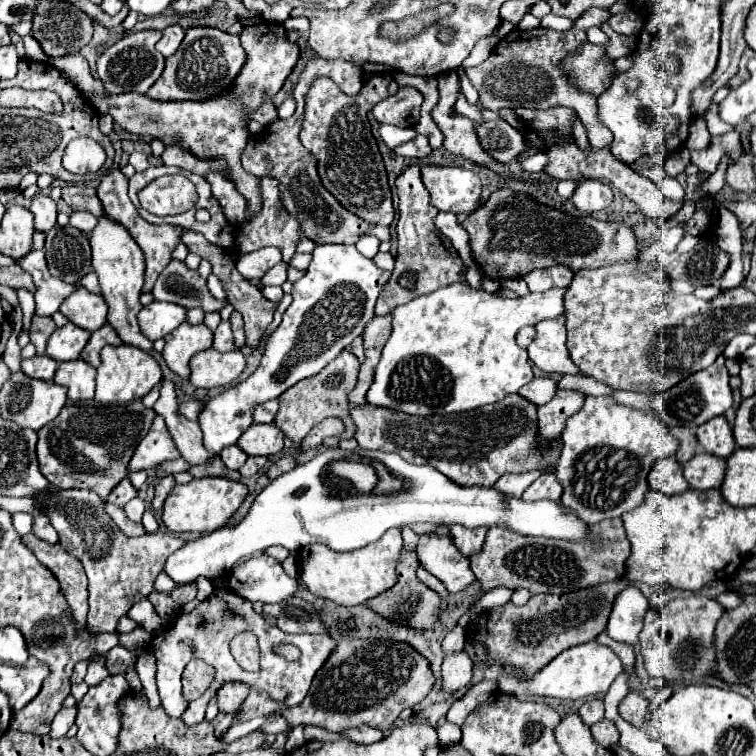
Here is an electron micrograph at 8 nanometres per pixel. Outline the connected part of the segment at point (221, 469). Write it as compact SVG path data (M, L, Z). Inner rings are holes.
M218 455L212 461L208 461L208 465L192 465L190 473L194 477L226 477L226 479L232 479L232 481L240 481L240 473L238 471L230 471L220 461Z

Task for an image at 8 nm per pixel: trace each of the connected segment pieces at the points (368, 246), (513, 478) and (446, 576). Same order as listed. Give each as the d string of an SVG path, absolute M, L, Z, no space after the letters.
M363 235L356 243L356 248L364 256L372 259L378 253L380 243L373 235Z
M536 469L536 471L528 471L528 473L518 473L518 475L504 475L500 477L496 483L494 483L494 489L502 495L508 495L508 497L522 497L522 493L526 491L528 485L532 485L542 473Z
M422 535L418 543L418 559L426 571L446 585L450 595L464 591L476 581L468 559L456 549L450 537Z

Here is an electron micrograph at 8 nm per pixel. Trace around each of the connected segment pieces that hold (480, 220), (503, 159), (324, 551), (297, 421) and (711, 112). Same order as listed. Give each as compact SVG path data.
M510 189L496 191L480 209L466 217L462 227L470 235L470 247L482 273L490 279L524 277L534 269L552 265L566 265L572 271L608 267L616 261L634 259L638 253L634 231L624 223L598 221L594 217L578 219Z
M484 121L476 127L482 147L500 163L510 165L526 151L526 137L506 121Z
M388 529L380 541L352 553L336 553L326 545L308 545L300 551L300 579L310 593L340 605L360 605L396 585L396 565L402 551L400 529Z
M344 349L334 361L330 361L330 365L326 365L318 375L310 377L310 379L302 379L300 383L296 383L294 387L290 387L288 391L284 391L280 395L280 411L276 415L276 427L280 427L284 431L286 437L290 437L294 443L302 443L302 439L308 435L308 431L318 425L322 419L326 417L338 417L340 421L344 421L344 425L348 427L348 433L342 433L338 437L332 437L328 447L338 447L340 439L350 439L354 437L354 425L352 419L348 417L348 393L350 389L356 385L358 379L358 369L360 369L360 361L356 359L356 355L352 355L348 349Z
M716 103L710 105L710 109L708 109L708 113L706 113L706 123L708 123L710 135L722 135L722 133L734 129L732 125L728 125L726 121L720 119L720 115L718 115L718 105L716 105Z

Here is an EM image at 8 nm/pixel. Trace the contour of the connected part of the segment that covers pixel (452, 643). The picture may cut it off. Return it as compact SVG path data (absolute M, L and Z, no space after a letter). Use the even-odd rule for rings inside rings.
M456 625L456 627L445 636L442 642L444 656L461 651L464 648L465 640L466 630L460 625Z

